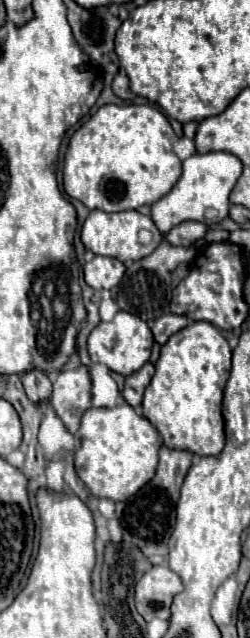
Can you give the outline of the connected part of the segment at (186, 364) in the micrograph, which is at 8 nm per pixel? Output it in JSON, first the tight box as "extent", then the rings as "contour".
{"extent":[143,322,231,456],"contour":[[[191,322],[161,348],[155,376],[145,390],[143,416],[157,428],[171,450],[187,450],[197,456],[215,456],[225,446],[225,420],[221,414],[223,390],[231,372],[231,348],[209,322]]]}

